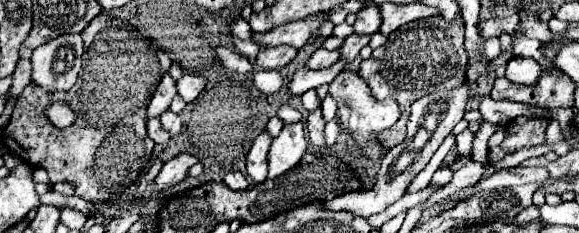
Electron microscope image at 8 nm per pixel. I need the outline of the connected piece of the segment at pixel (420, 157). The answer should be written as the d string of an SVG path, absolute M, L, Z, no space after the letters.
M461 85L455 91L443 91L437 95L433 93L433 95L417 99L411 105L411 117L407 123L407 137L403 143L389 149L387 155L381 159L381 167L379 167L379 173L375 177L373 189L359 189L359 191L343 193L343 195L333 197L325 205L333 211L353 211L355 215L361 215L361 217L369 217L373 213L385 211L391 203L395 203L399 197L405 195L413 177L425 169L425 165L429 163L431 155L437 151L441 141L463 119L467 97L469 97L469 89L467 89L467 85Z

